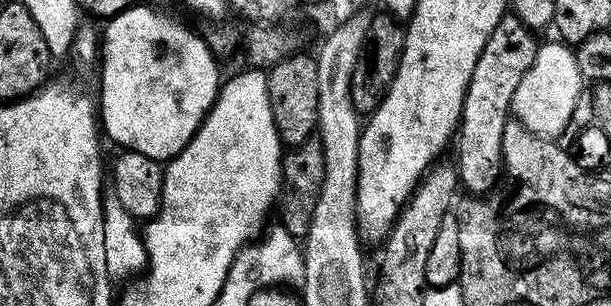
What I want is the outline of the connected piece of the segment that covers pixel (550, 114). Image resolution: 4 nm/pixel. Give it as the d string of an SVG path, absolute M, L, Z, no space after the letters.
M555 42L539 44L532 67L525 72L524 78L516 87L511 109L515 120L528 127L534 134L551 139L562 134L586 87L575 50L565 42Z

